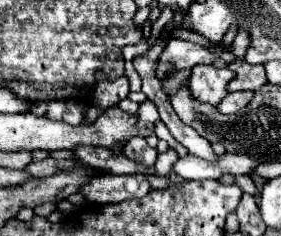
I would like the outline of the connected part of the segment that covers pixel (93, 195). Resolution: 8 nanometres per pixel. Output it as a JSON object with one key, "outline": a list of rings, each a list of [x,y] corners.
{"outline":[[[102,173],[94,175],[86,185],[80,187],[80,195],[86,197],[90,203],[120,203],[126,199],[140,199],[144,197],[151,186],[144,175],[112,175]]]}

